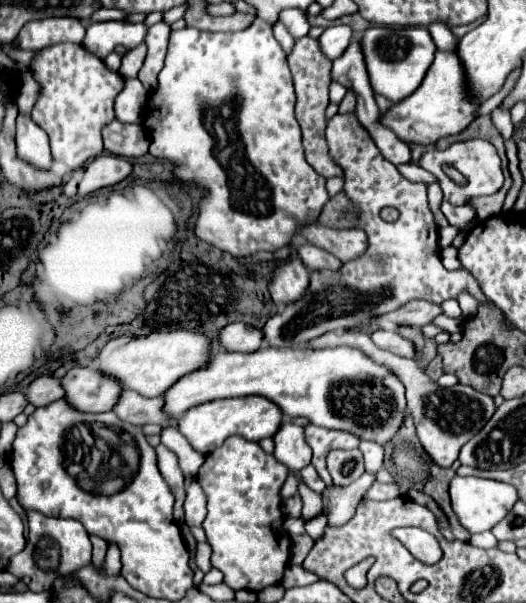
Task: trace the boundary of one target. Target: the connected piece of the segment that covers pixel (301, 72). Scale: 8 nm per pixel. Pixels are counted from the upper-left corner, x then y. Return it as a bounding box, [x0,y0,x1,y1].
[288,36,342,178]

